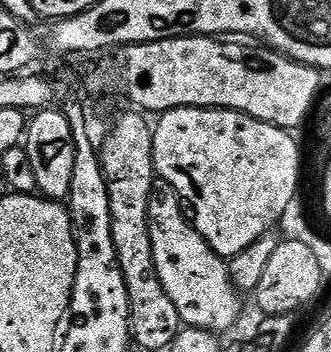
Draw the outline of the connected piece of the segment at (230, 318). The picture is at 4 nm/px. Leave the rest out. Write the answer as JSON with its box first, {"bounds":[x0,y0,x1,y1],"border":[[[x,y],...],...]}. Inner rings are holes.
{"bounds":[149,181,241,333],"border":[[[162,181],[156,182],[149,201],[149,233],[157,277],[161,277],[161,285],[165,285],[165,293],[169,293],[173,305],[177,305],[184,324],[216,333],[229,330],[239,319],[241,292],[233,285],[228,260],[197,233],[194,222],[185,214],[179,194]]]}

